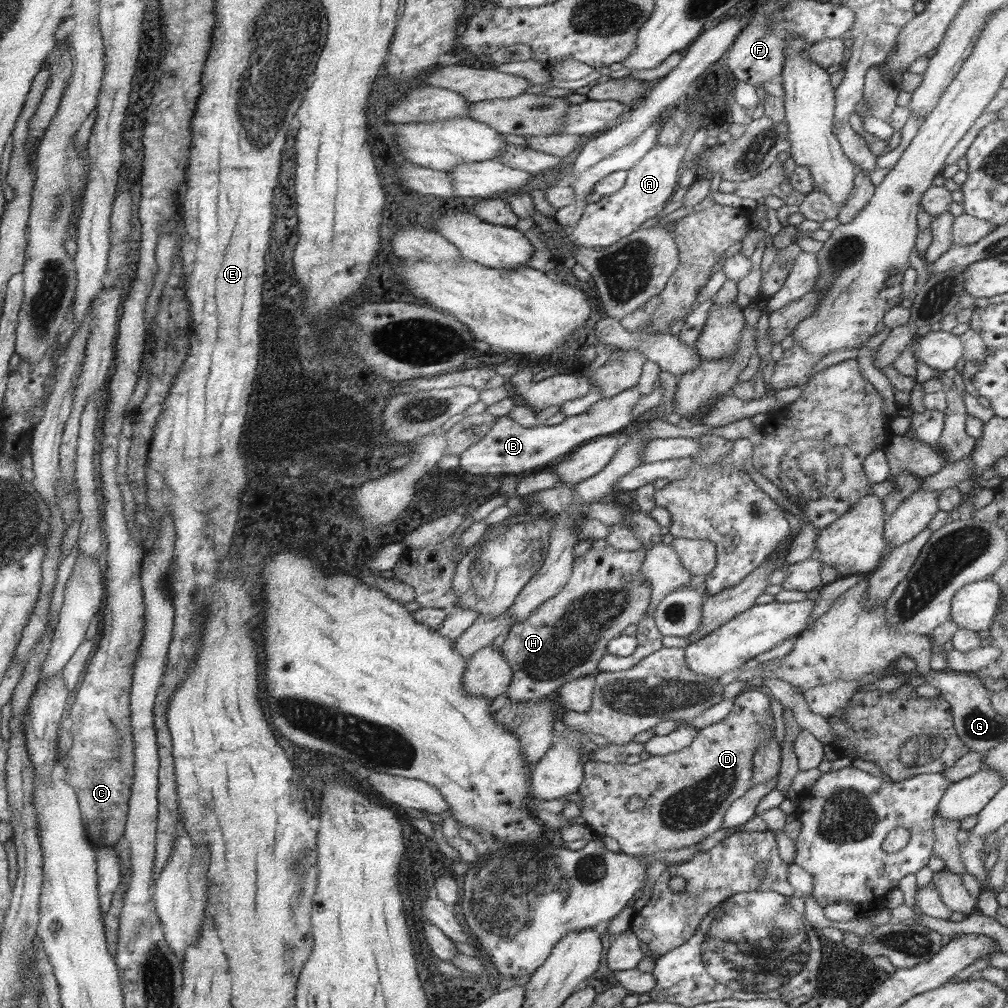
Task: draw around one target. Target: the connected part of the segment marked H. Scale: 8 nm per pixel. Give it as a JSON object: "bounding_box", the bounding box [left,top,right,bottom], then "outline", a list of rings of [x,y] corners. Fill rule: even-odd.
{"bounding_box":[499,509,664,703],"outline":[[[637,509],[627,522],[627,527],[646,548],[626,552],[608,545],[602,551],[592,548],[579,554],[565,589],[539,606],[526,621],[515,623],[508,629],[508,636],[499,649],[513,667],[508,691],[511,703],[554,697],[565,682],[598,674],[598,662],[606,656],[610,642],[622,636],[626,626],[640,623],[652,609],[653,588],[642,575],[642,564],[648,547],[662,542],[664,529],[648,512]]]}

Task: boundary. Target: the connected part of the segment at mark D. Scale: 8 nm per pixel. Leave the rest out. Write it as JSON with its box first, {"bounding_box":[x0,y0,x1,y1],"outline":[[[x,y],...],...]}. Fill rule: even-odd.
{"bounding_box":[577,689,773,856],"outline":[[[757,689],[753,692],[742,692],[736,696],[731,713],[716,724],[700,730],[692,744],[680,752],[664,756],[651,755],[636,764],[587,761],[583,767],[585,780],[577,790],[583,798],[580,812],[585,826],[590,828],[597,838],[608,836],[618,841],[622,852],[634,856],[698,845],[721,828],[729,806],[750,790],[753,756],[765,740],[757,724],[763,720],[773,722],[769,696]],[[632,796],[639,796],[645,803],[642,808],[630,812],[625,809],[625,804]]]}

